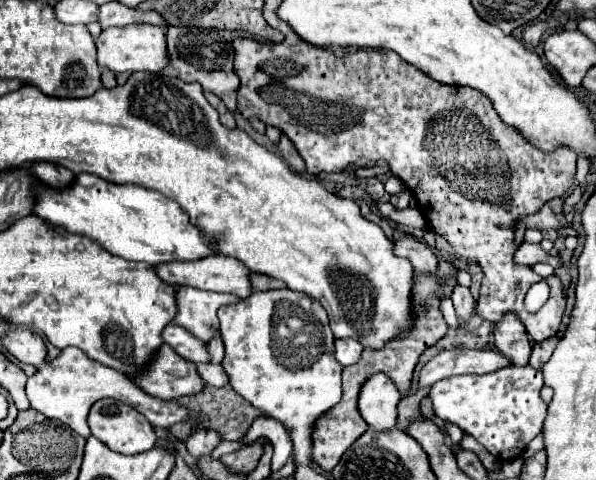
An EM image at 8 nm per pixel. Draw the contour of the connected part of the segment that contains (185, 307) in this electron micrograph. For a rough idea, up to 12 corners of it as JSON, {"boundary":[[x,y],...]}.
{"boundary":[[177,287],[171,323],[201,341],[217,331],[217,309],[239,297]]}

